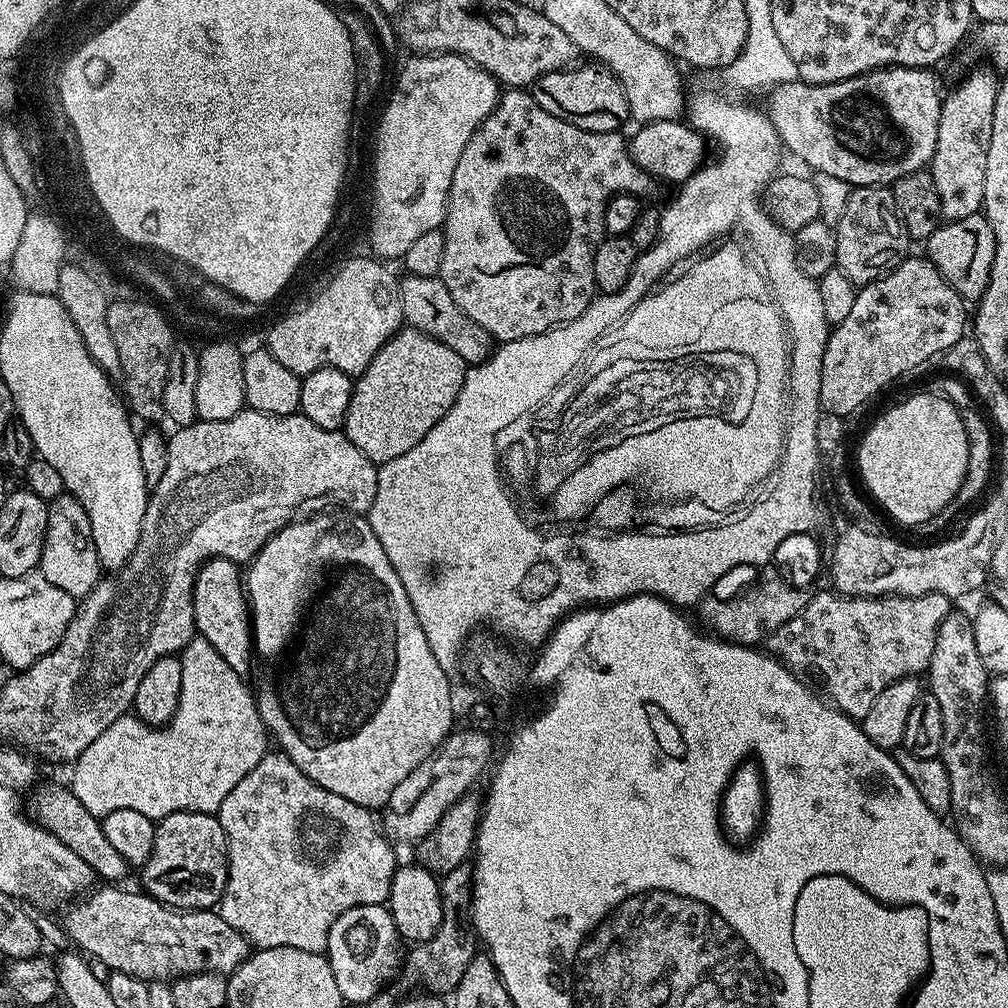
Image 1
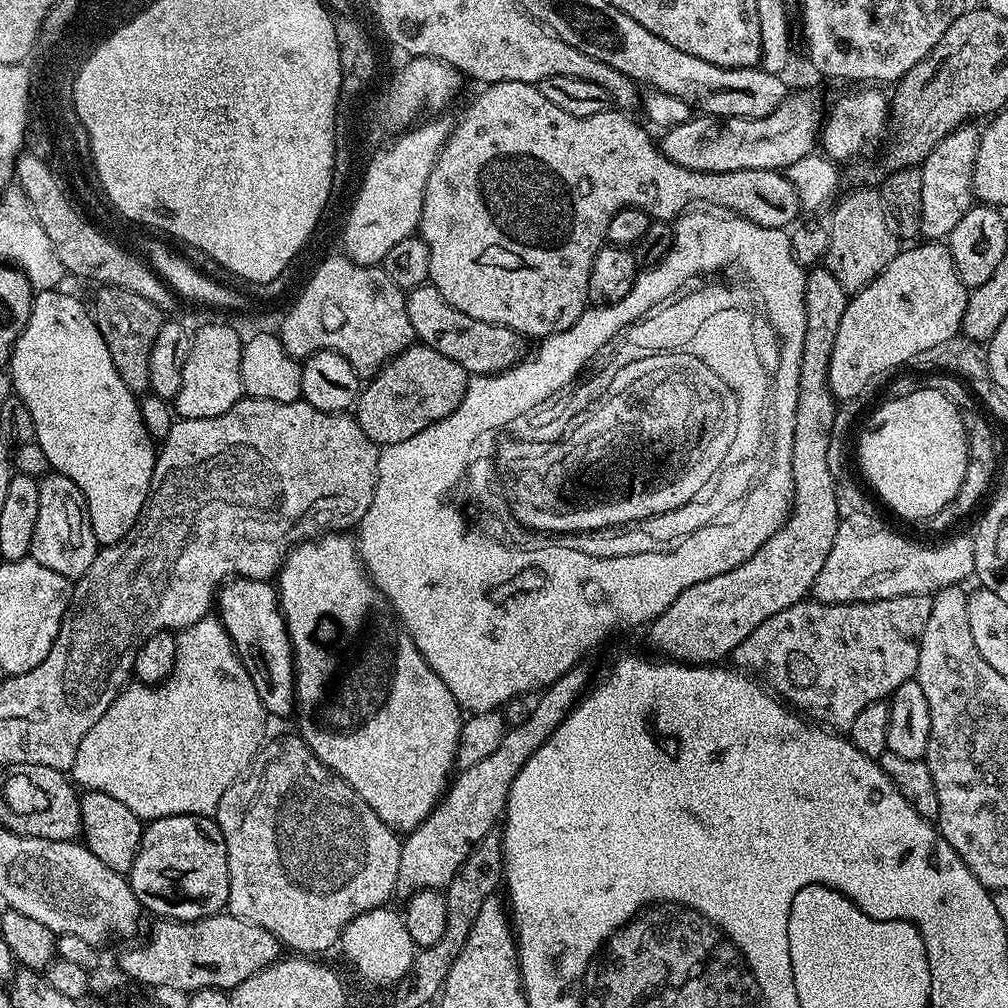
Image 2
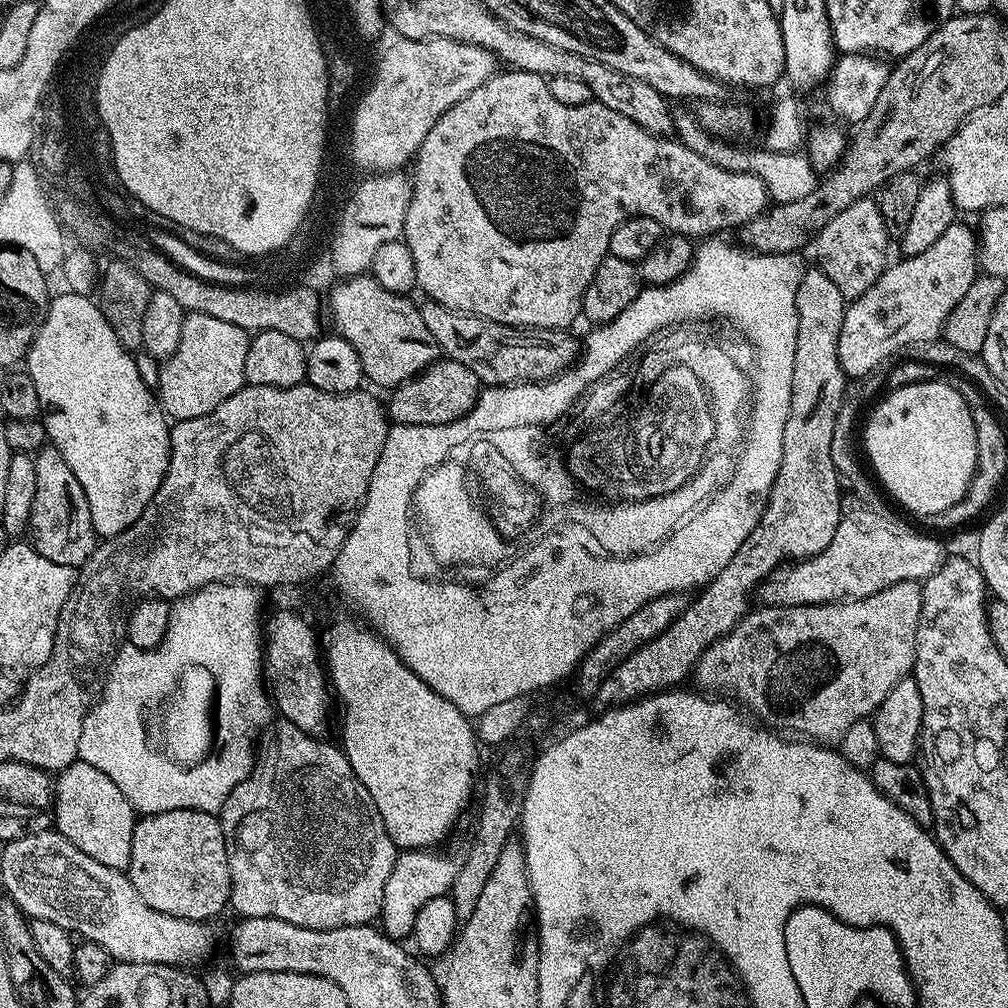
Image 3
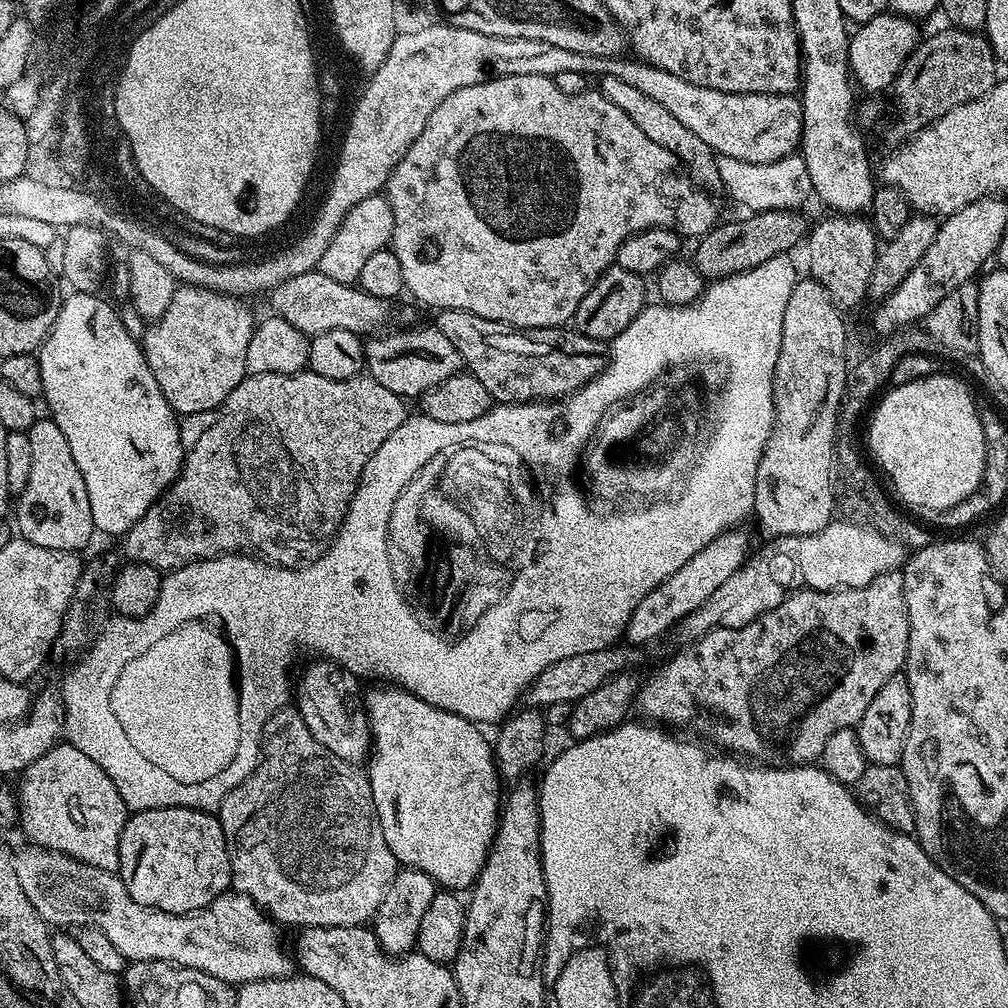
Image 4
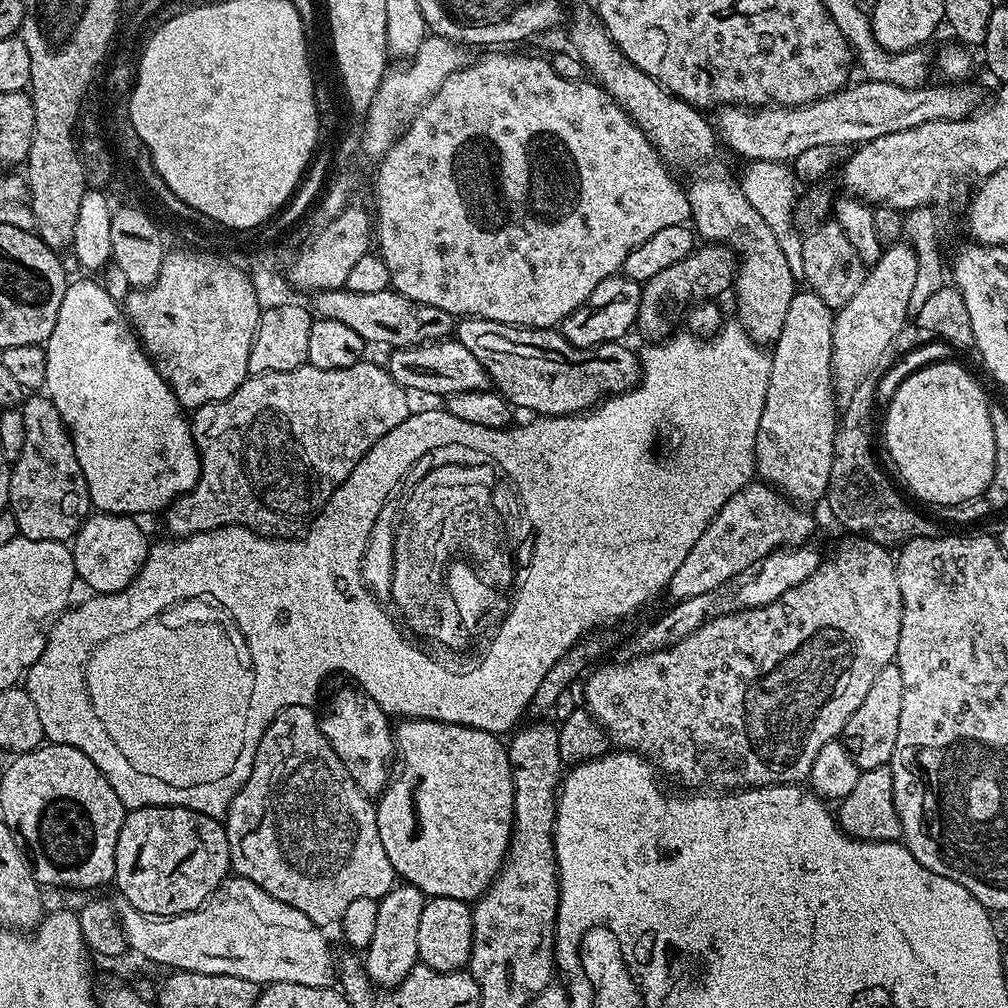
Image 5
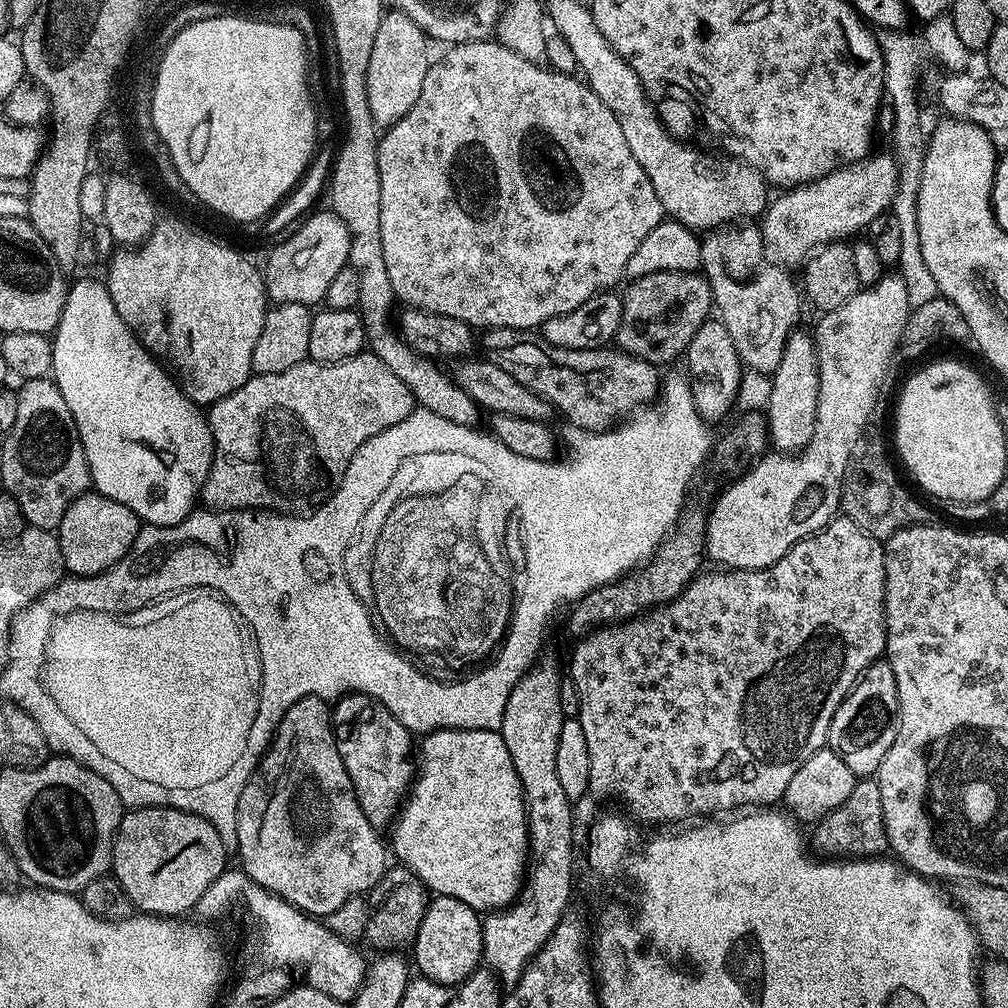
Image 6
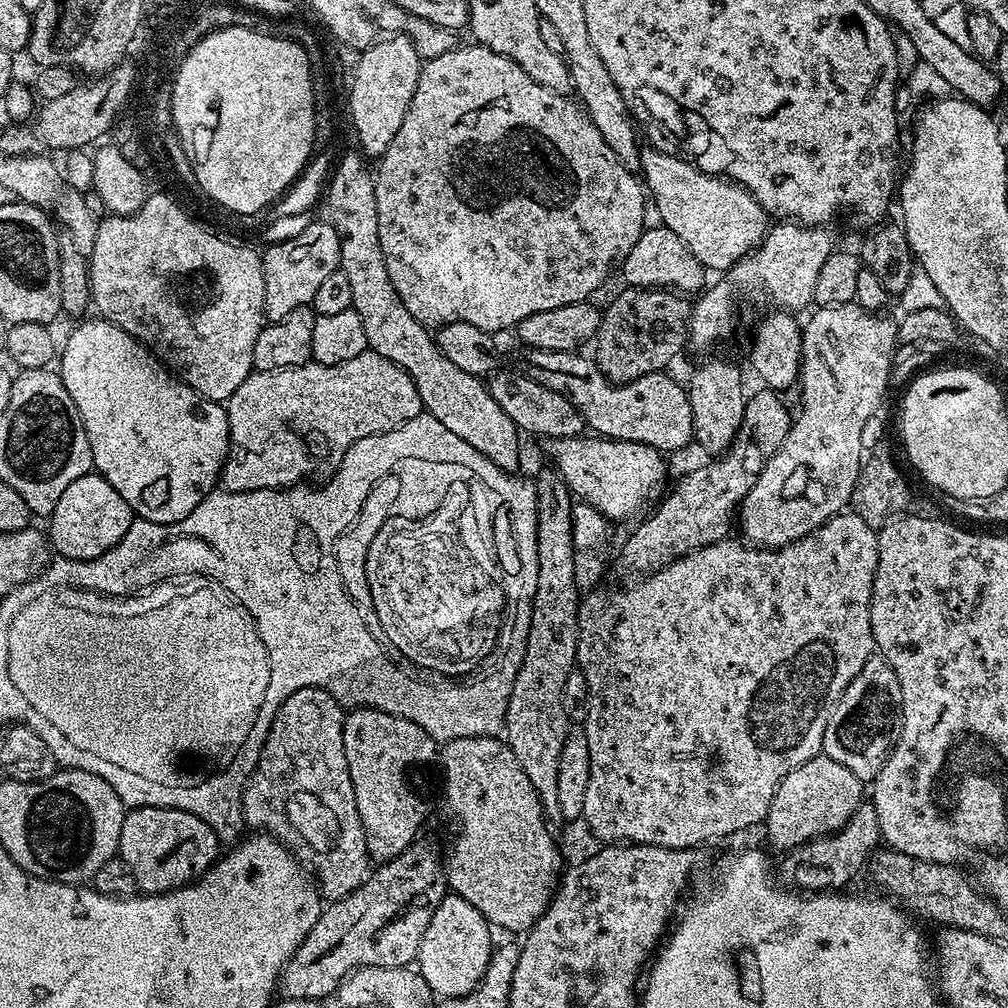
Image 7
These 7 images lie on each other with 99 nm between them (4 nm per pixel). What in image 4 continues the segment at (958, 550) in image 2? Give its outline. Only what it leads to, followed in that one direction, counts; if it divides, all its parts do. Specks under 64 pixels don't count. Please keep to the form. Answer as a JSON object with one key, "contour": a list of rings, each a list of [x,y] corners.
{"contour":[[[843,518],[833,519],[820,532],[806,534],[805,536],[777,536],[767,541],[768,545],[749,555],[744,564],[702,602],[698,610],[683,616],[670,636],[680,643],[680,646],[695,644],[702,639],[707,632],[716,628],[741,628],[750,622],[754,622],[763,612],[769,612],[774,606],[781,604],[785,596],[801,590],[814,592],[834,592],[838,588],[861,588],[870,582],[874,582],[879,576],[885,576],[887,572],[897,571],[905,563],[906,548],[899,540],[893,540],[883,536],[878,530],[867,528],[864,524],[855,524],[852,520]]]}

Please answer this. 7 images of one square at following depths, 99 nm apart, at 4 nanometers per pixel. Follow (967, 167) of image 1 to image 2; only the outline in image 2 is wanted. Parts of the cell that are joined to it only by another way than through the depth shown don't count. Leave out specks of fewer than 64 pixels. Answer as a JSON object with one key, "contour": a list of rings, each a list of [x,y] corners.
{"contour":[[[961,126],[954,129],[919,165],[922,174],[922,222],[920,236],[932,242],[940,242],[947,238],[962,222],[962,218],[974,206],[972,191],[972,171],[980,145],[980,132],[977,129]]]}

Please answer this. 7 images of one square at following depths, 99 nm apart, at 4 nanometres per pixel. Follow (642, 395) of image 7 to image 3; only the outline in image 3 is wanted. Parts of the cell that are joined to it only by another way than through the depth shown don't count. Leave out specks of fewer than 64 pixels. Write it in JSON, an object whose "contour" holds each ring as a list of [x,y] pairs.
{"contour":[[[433,300],[421,303],[419,310],[441,353],[474,370],[484,386],[551,380],[572,367],[582,351],[579,339],[558,328],[511,328],[509,324],[471,316],[468,312],[455,312]]]}

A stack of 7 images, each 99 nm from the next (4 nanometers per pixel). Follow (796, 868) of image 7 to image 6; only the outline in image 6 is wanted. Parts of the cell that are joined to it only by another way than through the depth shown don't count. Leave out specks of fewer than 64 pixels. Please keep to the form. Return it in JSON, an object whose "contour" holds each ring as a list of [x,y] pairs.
{"contour":[[[874,778],[857,779],[854,790],[850,790],[850,798],[846,798],[846,802],[842,802],[834,810],[830,810],[830,814],[826,814],[823,818],[815,821],[816,828],[810,832],[810,840],[813,845],[816,844],[821,848],[819,851],[828,858],[876,858],[881,854],[889,851],[888,834],[886,830],[886,818],[882,812],[882,790],[880,783]]]}

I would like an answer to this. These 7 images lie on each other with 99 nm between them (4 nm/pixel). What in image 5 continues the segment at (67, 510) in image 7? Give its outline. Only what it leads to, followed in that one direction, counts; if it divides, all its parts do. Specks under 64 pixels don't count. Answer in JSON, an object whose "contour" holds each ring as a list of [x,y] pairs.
{"contour":[[[93,511],[81,524],[70,541],[74,570],[81,585],[92,588],[93,593],[117,592],[126,586],[138,574],[148,556],[150,539],[140,529],[139,519],[131,515],[119,516],[113,512]]]}

